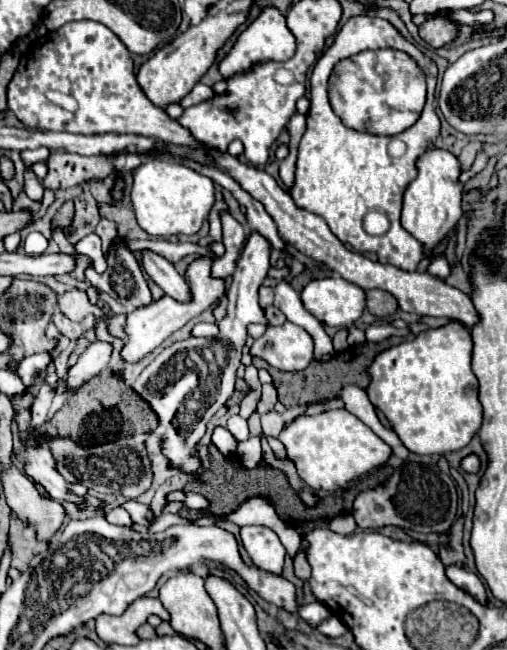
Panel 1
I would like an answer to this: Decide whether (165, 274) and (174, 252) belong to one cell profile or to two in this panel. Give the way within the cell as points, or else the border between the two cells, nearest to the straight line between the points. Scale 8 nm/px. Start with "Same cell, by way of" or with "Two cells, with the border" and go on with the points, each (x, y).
Two cells, with the border (137, 252), (141, 251), (141, 249), (152, 250), (152, 252), (156, 252), (156, 254), (164, 256), (166, 260), (169, 260), (173, 263)

